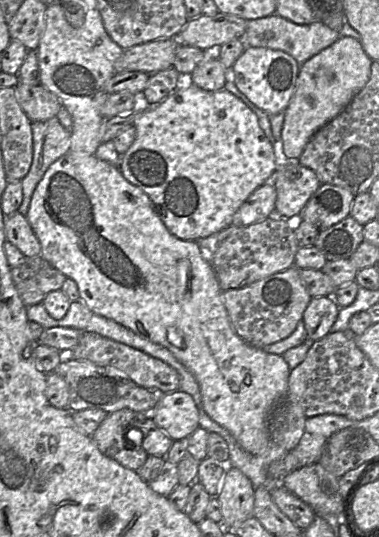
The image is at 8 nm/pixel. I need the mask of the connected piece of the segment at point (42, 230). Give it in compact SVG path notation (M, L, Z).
M68 152L50 165L37 184L26 218L39 240L40 256L78 286L79 300L95 314L112 319L138 335L167 348L195 377L201 395L203 408L210 419L226 429L242 449L252 455L262 453L270 443L269 417L273 408L285 397L288 391L290 368L282 355L271 354L245 342L234 331L223 301L221 289L211 261L201 252L195 240L183 240L173 235L157 214L149 196L122 175L119 166L100 160L95 155L79 155Z

